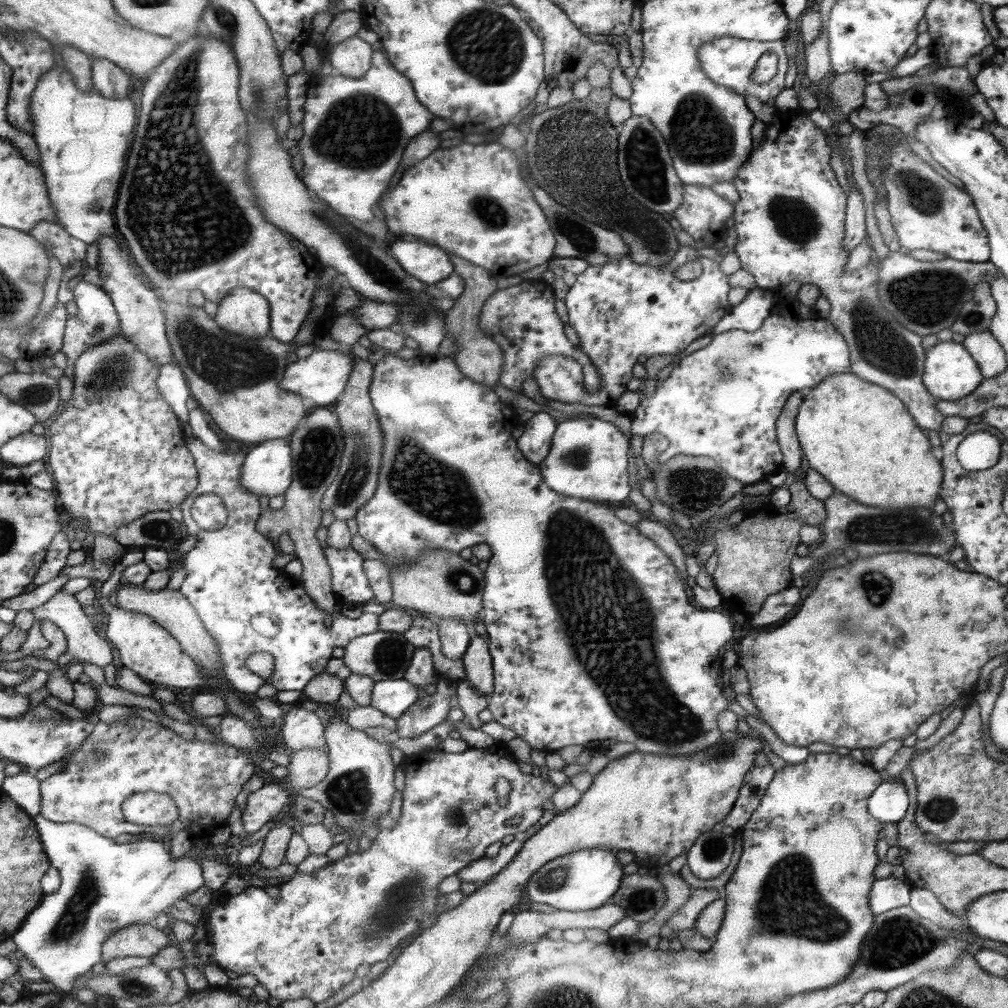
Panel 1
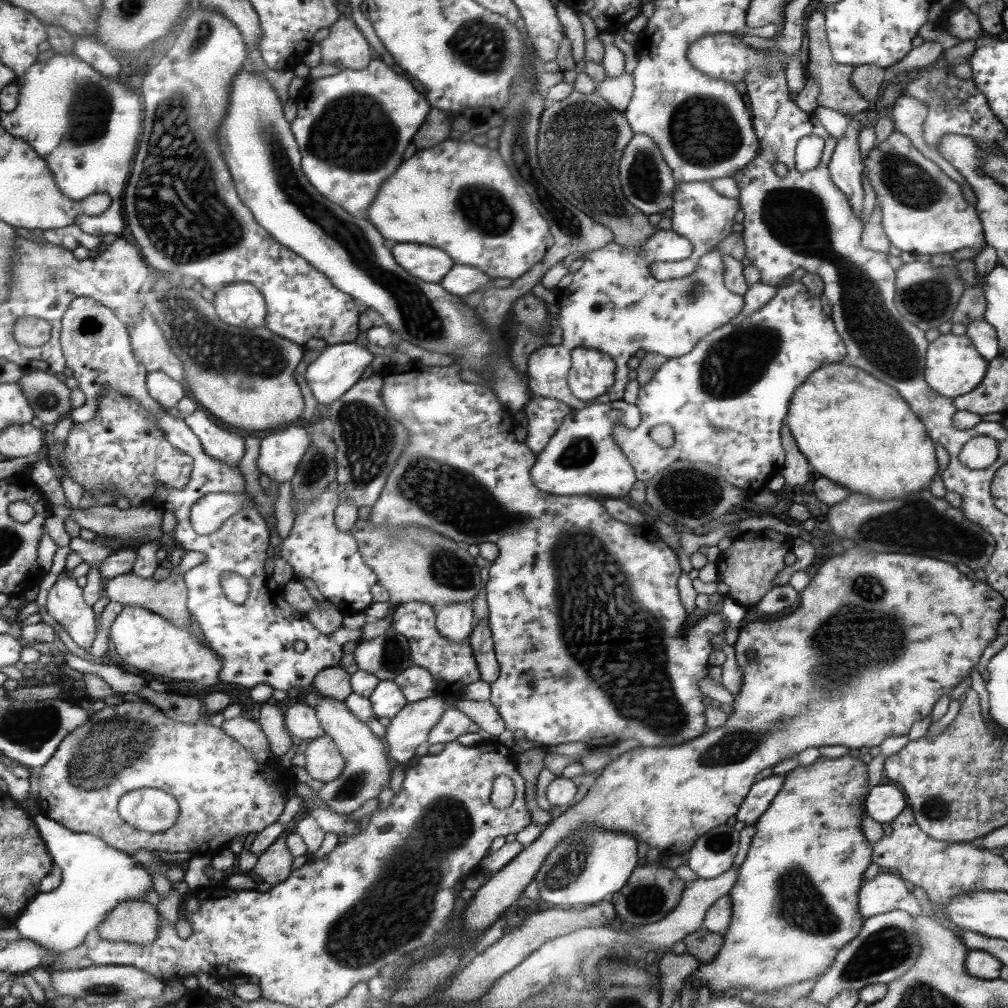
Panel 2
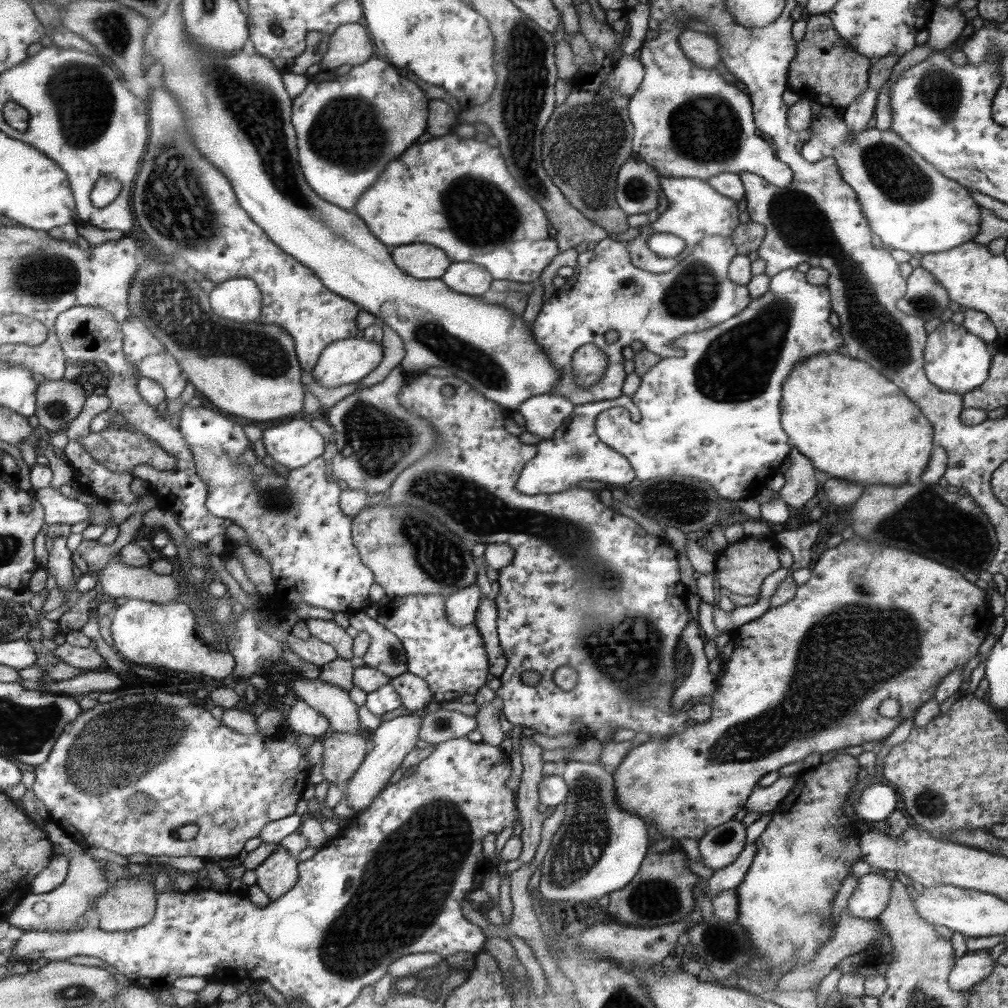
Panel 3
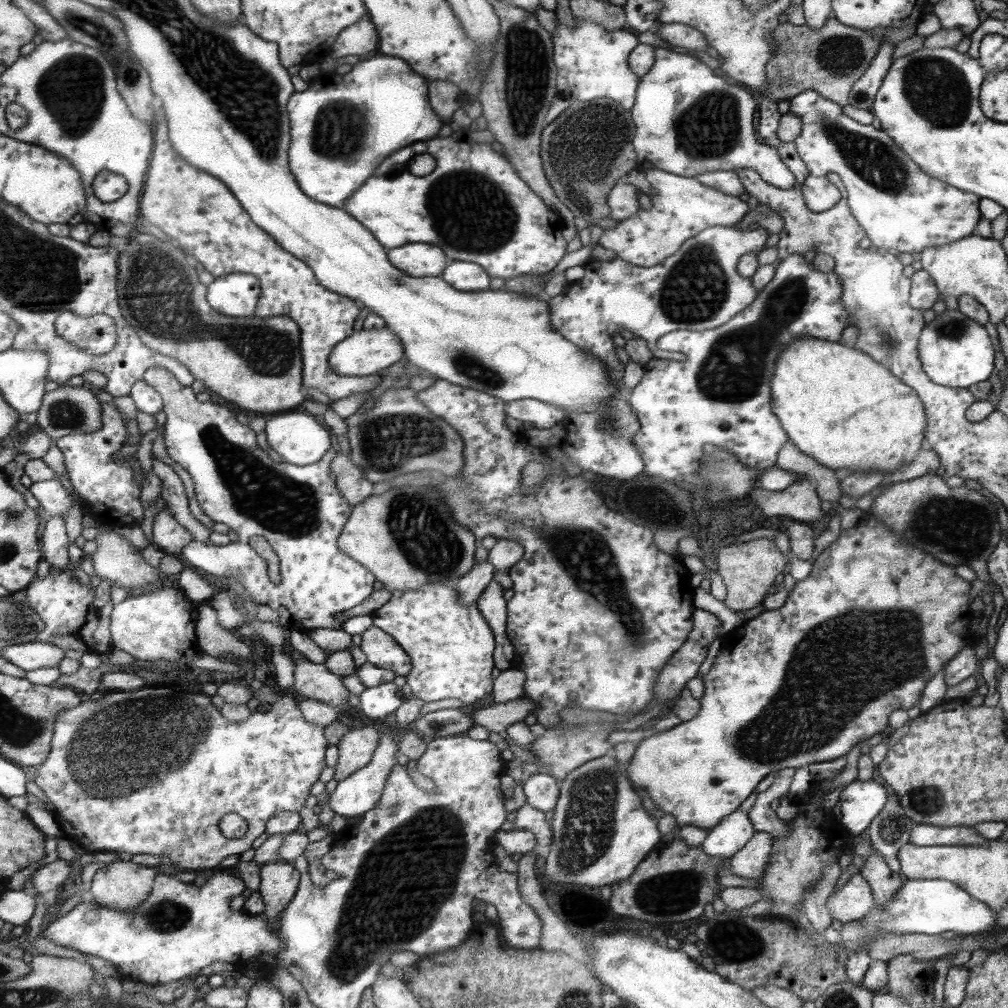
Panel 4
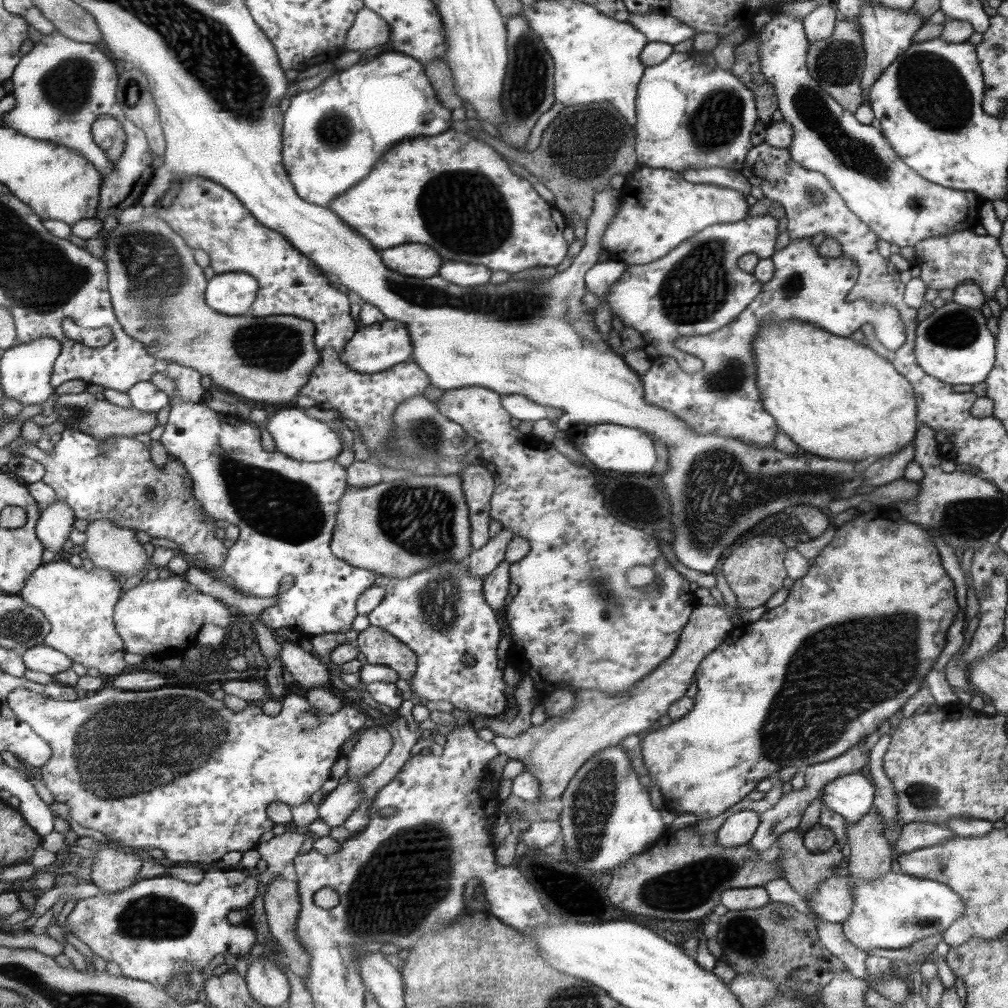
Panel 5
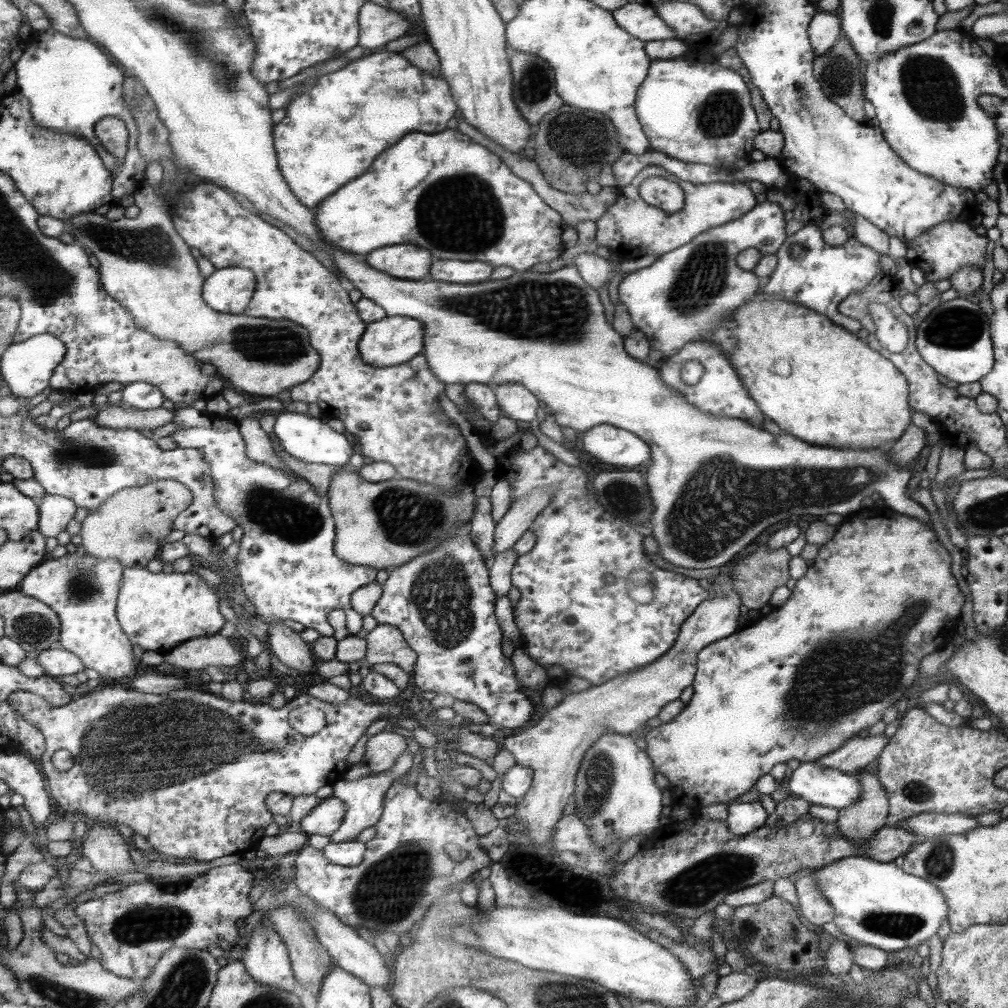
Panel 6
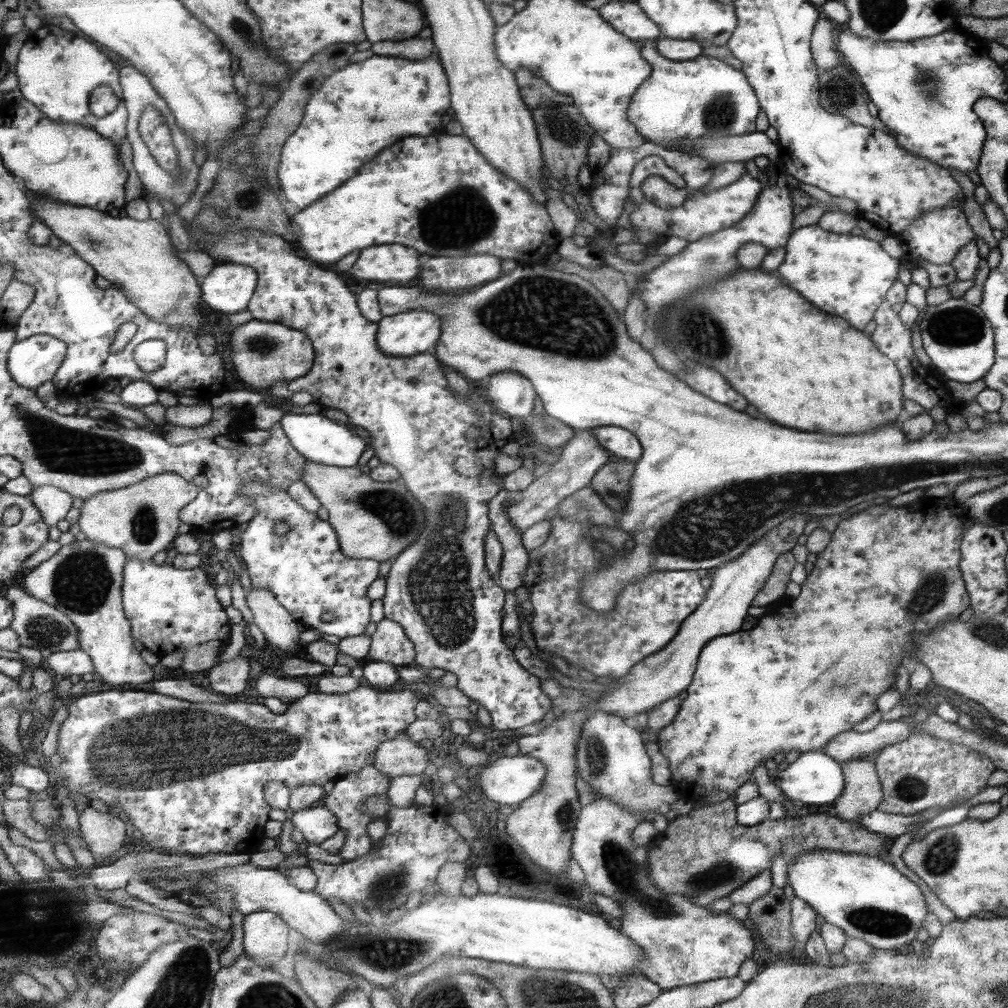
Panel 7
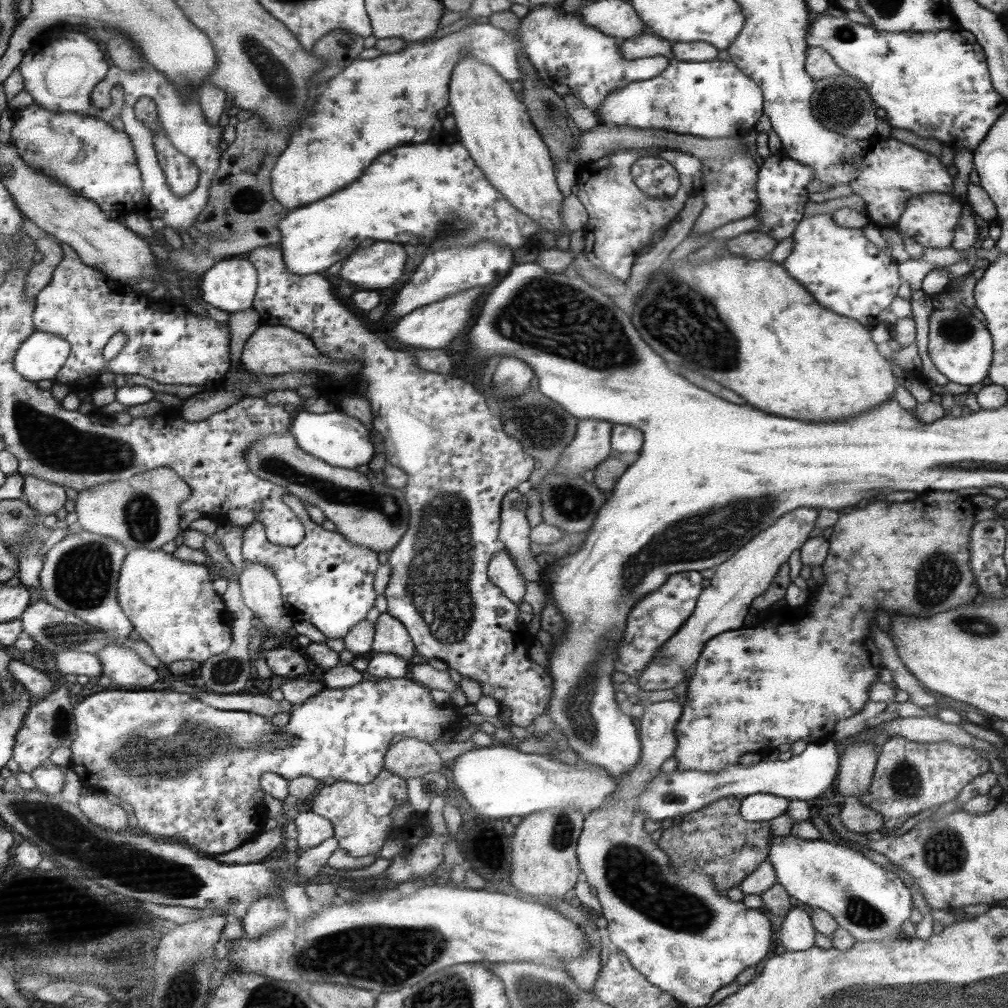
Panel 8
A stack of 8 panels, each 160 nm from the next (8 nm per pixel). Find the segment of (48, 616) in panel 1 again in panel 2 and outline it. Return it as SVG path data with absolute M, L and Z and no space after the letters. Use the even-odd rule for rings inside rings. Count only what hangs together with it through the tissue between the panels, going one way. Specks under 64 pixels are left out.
M60 574L58 580L51 587L47 597L46 610L55 621L62 625L72 640L82 649L91 648L97 634L97 614L83 598L83 587L77 586L77 580L68 578L66 574Z

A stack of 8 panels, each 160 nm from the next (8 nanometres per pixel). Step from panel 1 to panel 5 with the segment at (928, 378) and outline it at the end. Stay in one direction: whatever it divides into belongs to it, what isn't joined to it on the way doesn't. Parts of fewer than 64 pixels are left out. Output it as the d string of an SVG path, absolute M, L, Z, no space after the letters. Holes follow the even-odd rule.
M945 303L926 319L919 321L917 337L914 339L914 355L919 368L927 376L945 384L966 384L973 386L984 382L993 370L993 352L995 352L996 338L985 328L985 318L976 308Z

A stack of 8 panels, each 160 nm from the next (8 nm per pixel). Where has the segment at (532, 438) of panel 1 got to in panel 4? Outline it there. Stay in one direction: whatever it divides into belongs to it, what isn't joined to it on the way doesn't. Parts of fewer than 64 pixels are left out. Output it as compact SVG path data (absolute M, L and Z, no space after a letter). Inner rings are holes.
M521 399L507 402L507 416L529 422L535 429L549 429L565 418L565 412L557 405L540 400Z

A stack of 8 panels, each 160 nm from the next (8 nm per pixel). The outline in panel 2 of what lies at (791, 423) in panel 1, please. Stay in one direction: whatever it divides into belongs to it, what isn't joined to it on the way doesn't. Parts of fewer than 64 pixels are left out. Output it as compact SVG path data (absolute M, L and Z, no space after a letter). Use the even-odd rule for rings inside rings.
M783 423L781 430L783 449L786 452L785 467L780 472L784 478L784 484L789 487L803 486L811 474L810 465L807 460L799 453L797 446L791 436L789 428Z

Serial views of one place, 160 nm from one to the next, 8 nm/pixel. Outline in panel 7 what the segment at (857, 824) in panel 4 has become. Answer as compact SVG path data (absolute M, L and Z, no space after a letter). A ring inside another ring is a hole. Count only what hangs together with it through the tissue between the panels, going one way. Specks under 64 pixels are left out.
M822 748L800 753L800 755L789 765L782 765L774 774L775 777L769 779L771 790L780 790L784 797L791 801L799 801L803 805L823 804L833 805L844 790L844 776L840 767L830 756L827 756Z

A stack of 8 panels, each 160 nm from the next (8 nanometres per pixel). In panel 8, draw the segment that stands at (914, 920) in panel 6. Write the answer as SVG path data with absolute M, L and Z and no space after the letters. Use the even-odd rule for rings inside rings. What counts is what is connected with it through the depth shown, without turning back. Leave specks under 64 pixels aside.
M791 834L785 837L774 836L768 850L768 861L772 864L776 882L789 896L795 898L797 903L803 903L811 909L821 909L829 914L837 926L843 928L855 941L895 939L901 930L901 924L911 914L911 892L903 886L897 875L849 847L815 838L805 840Z

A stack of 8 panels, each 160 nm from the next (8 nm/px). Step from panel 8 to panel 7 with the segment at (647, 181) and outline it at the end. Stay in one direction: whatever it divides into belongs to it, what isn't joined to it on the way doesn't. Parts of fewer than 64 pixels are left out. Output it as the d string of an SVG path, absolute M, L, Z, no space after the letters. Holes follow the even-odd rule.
M657 155L645 156L635 163L628 180L629 190L626 196L635 204L635 208L632 212L629 212L628 222L635 236L634 242L643 244L646 248L654 248L654 246L659 245L661 239L670 237L681 238L688 243L692 243L702 236L711 235L714 232L735 226L739 220L742 220L743 215L749 214L751 207L756 203L755 198L757 198L757 194L761 190L759 182L749 178L749 175L745 172L739 177L739 180L733 181L727 186L714 191L701 192L697 190L693 194L687 194L687 198L679 208L663 210L651 204L640 191L642 180L645 180L648 176L660 176L675 188L685 186L681 175L669 168L665 161Z

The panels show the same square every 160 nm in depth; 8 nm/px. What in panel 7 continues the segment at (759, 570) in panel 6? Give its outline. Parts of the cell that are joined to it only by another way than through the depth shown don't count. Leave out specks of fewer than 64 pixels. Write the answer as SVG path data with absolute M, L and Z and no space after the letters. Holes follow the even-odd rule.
M791 551L784 552L775 560L773 570L763 582L759 592L753 598L754 606L763 606L773 603L785 592L785 584L789 582L789 570L793 570L796 562Z

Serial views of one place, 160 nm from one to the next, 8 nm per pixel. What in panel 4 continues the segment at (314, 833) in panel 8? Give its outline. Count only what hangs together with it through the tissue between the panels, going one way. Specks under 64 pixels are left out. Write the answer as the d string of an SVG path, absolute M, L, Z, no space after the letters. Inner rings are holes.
M387 730L379 736L371 758L359 770L352 772L347 778L337 781L334 791L329 794L328 804L334 814L342 817L361 817L371 810L380 799L385 781L390 775L391 769L396 765L395 754L397 754L397 743L394 739L398 732Z

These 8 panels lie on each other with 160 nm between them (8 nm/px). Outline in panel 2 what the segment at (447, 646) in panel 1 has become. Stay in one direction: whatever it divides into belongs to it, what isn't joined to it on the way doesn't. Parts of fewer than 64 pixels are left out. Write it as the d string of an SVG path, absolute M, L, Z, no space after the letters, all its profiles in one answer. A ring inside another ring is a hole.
M456 602L443 605L435 610L434 615L437 617L435 624L438 632L450 642L457 644L469 638L472 631L471 620L473 620L469 604Z

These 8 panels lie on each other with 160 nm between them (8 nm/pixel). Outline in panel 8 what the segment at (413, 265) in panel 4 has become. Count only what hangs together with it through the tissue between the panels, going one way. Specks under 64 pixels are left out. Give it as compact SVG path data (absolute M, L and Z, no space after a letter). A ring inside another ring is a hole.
M375 242L365 250L351 252L341 265L339 276L363 290L389 288L403 278L407 254L397 243Z

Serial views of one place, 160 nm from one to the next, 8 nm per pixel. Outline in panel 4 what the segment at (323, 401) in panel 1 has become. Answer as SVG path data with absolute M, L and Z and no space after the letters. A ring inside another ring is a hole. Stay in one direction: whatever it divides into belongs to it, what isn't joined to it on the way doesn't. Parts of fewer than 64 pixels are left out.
M386 327L379 330L365 330L353 332L341 343L337 343L329 354L329 365L334 373L341 376L369 376L386 370L394 362L397 362L402 354L402 344L398 336L395 336Z

